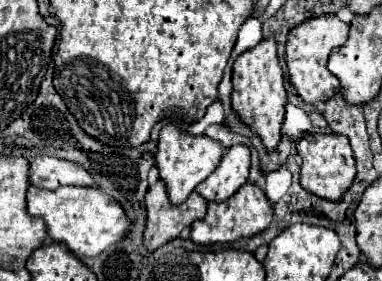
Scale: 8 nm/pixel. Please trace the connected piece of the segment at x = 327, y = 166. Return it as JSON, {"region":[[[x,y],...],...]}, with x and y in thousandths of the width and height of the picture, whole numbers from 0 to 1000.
{"region":[[[806,473],[780,502],[775,530],[780,552],[791,559],[791,594],[785,594],[791,665],[843,708],[895,708],[901,680],[921,658],[932,630],[927,544],[916,530],[916,509],[880,473]]]}

